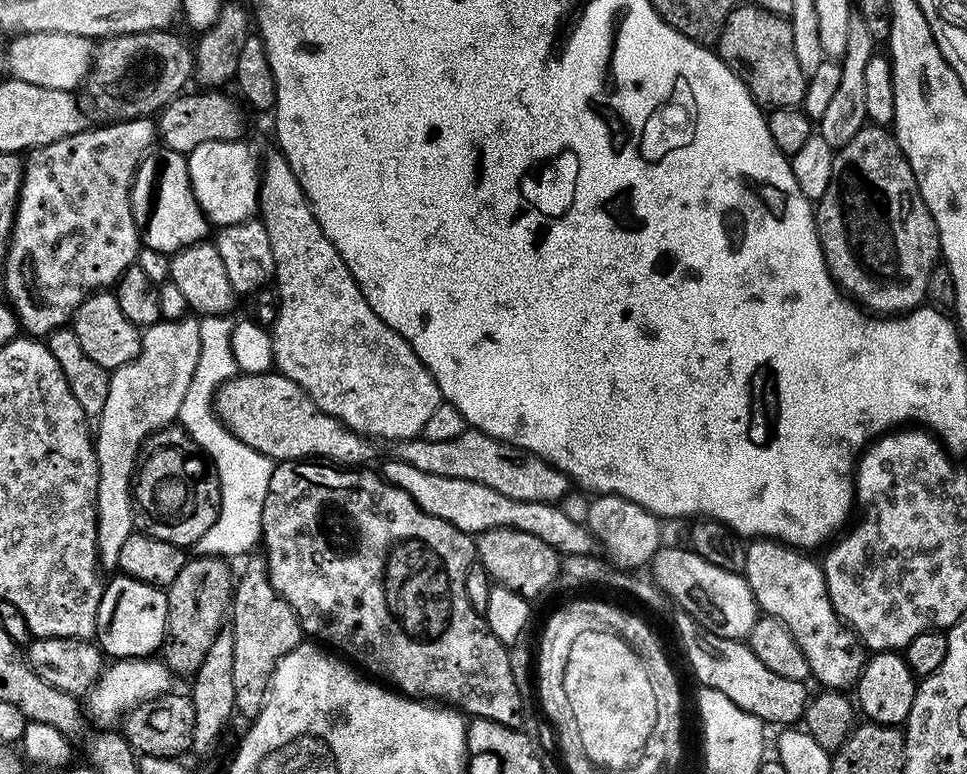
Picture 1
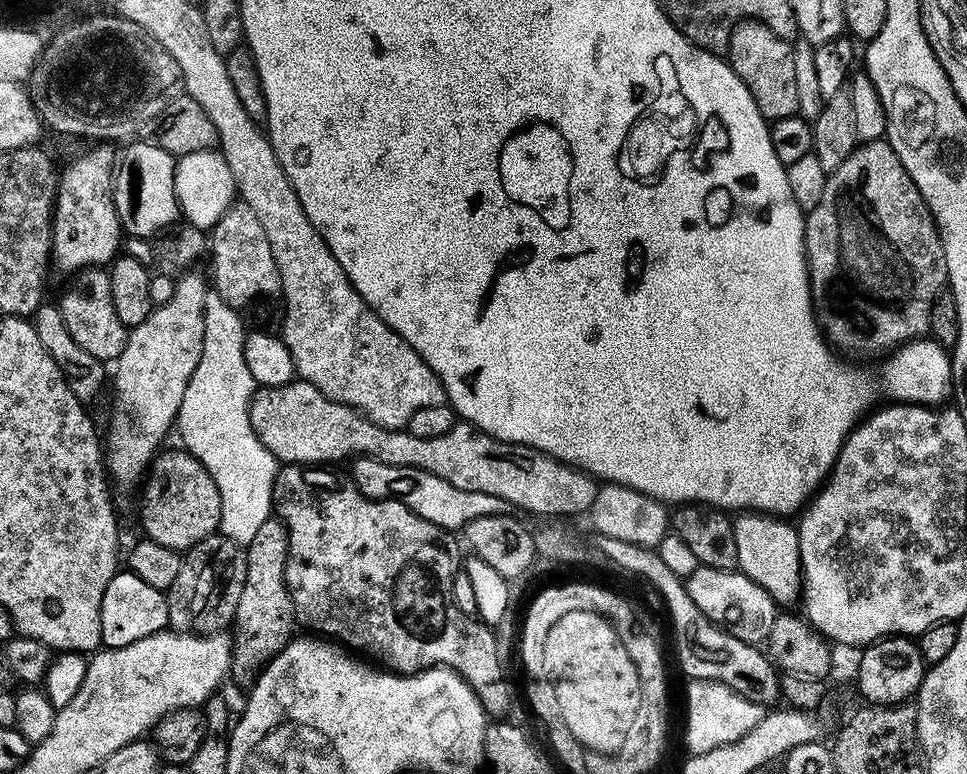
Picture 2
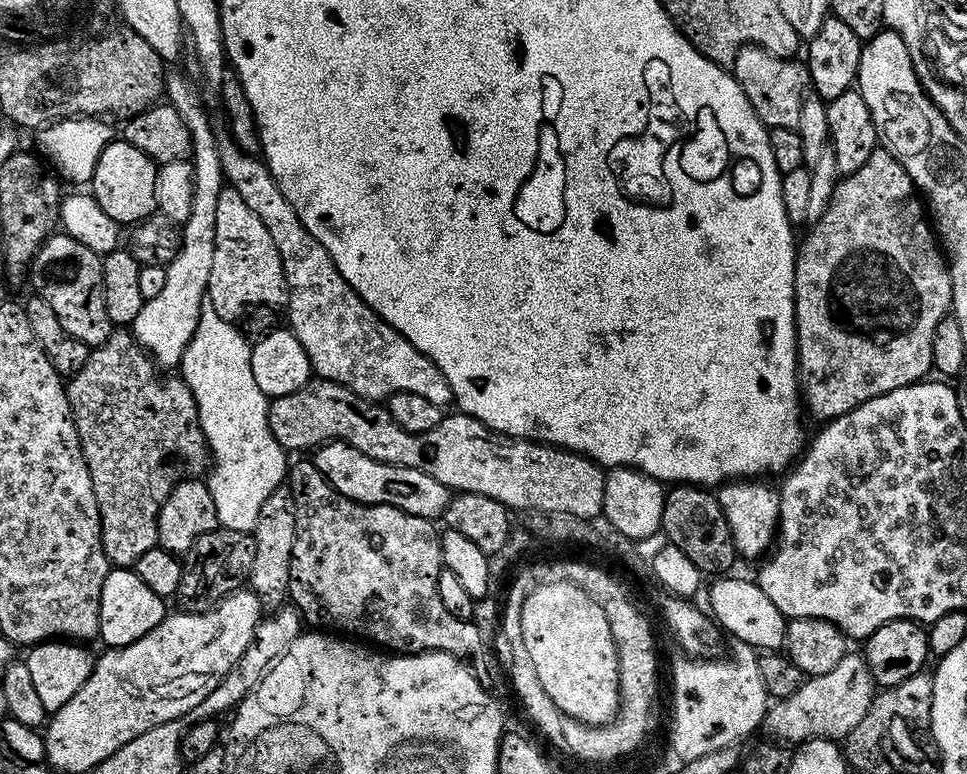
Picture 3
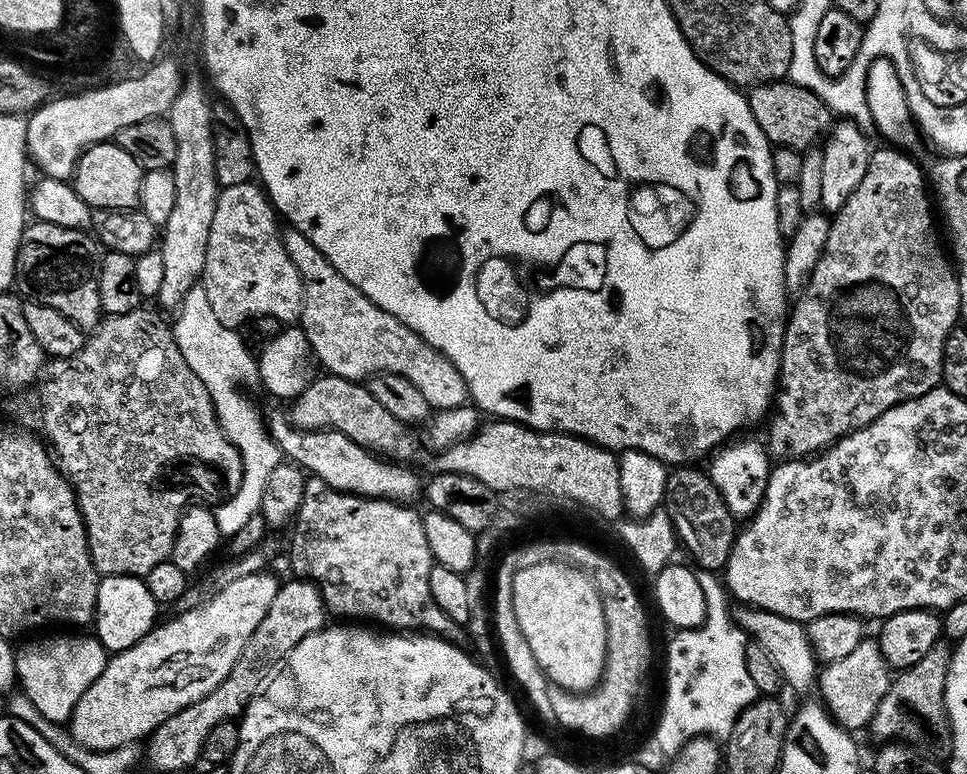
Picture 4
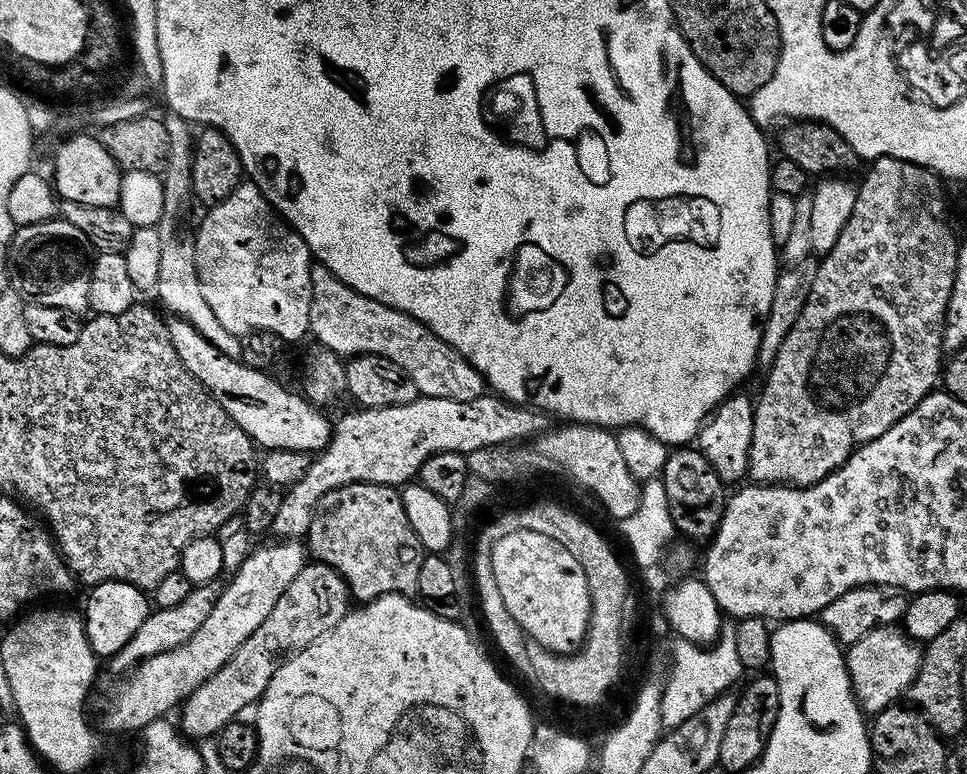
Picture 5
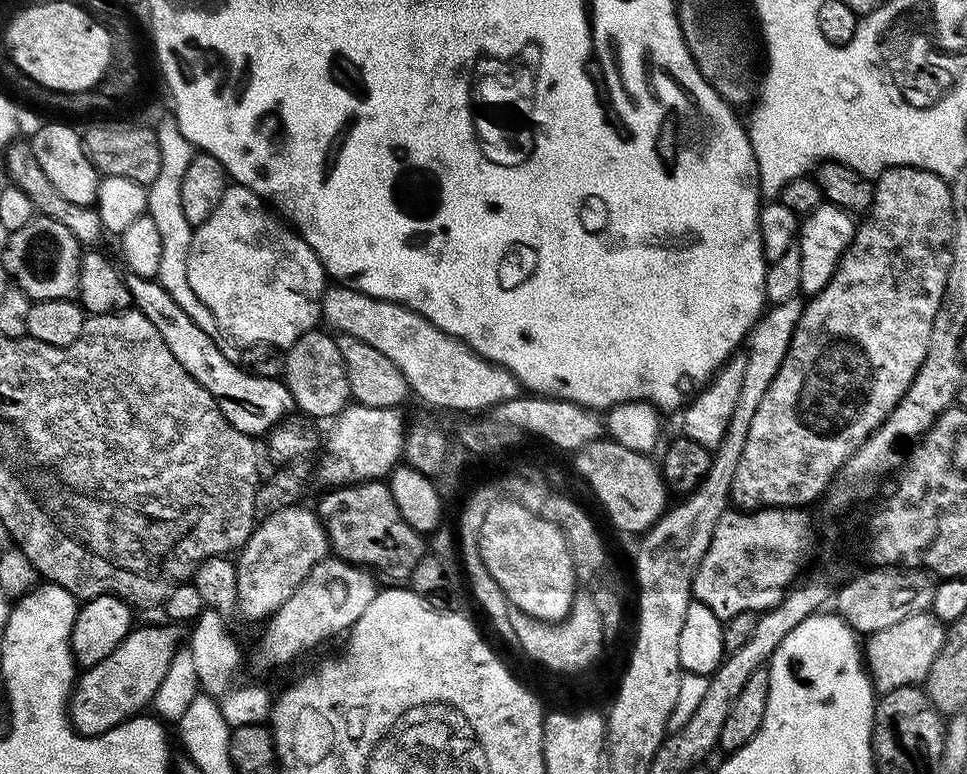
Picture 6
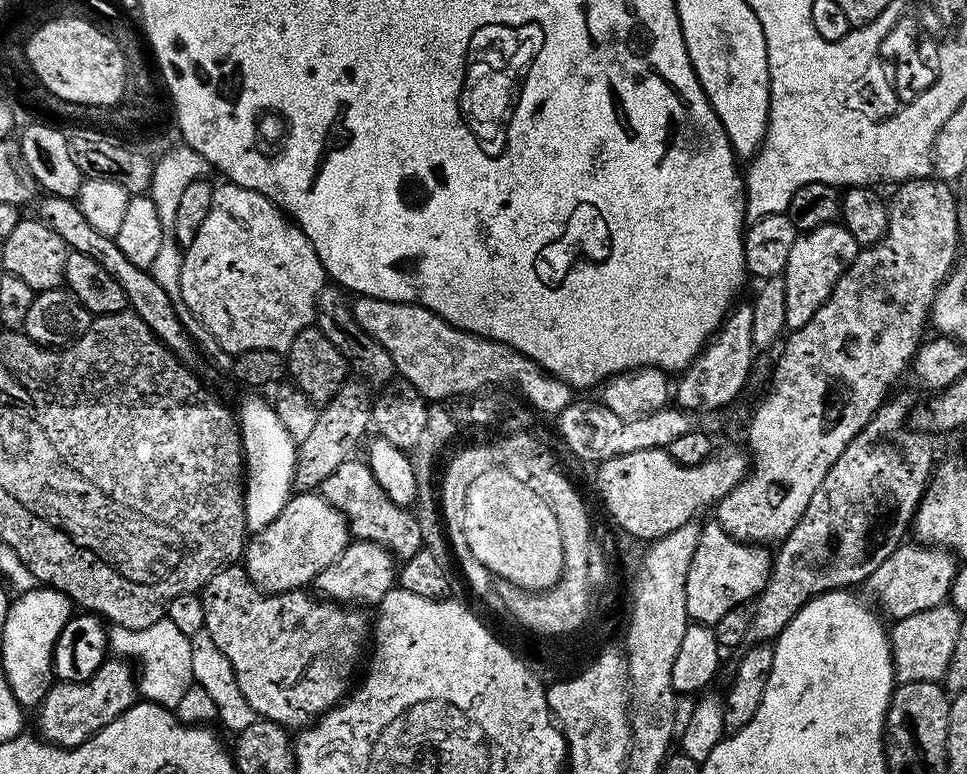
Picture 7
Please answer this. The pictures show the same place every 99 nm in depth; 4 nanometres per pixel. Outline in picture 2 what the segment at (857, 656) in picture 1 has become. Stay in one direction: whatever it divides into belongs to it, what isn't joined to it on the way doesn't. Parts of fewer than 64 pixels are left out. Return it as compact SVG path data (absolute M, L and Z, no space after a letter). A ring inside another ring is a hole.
M741 512L733 519L734 542L738 545L736 568L750 578L778 606L792 606L802 592L800 574L800 547L796 524L778 516L762 512Z

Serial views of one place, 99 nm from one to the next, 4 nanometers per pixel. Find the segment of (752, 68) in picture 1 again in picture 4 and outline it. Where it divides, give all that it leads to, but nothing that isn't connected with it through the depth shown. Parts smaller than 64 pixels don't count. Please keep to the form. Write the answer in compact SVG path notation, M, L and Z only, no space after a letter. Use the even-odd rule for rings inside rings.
M787 79L755 85L747 93L747 98L750 114L754 114L754 122L758 122L762 134L766 134L769 144L773 146L790 146L805 153L831 129L834 123L834 114L828 109L825 101L820 100L810 90Z

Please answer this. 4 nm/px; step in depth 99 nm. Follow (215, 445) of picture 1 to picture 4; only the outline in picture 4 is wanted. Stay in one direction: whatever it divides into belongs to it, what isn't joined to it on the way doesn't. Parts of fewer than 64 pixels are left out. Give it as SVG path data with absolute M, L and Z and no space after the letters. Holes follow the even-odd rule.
M197 286L184 295L184 301L175 313L176 324L171 325L172 336L176 340L178 350L182 350L182 358L202 378L210 398L214 402L214 410L222 430L228 441L238 450L242 458L242 482L233 496L215 505L216 521L221 537L231 538L252 516L260 511L262 489L274 466L282 462L280 447L272 440L265 417L248 401L240 384L255 385L258 380L258 360L250 351L236 328L228 328L214 315L210 306L210 298L206 298L203 286Z

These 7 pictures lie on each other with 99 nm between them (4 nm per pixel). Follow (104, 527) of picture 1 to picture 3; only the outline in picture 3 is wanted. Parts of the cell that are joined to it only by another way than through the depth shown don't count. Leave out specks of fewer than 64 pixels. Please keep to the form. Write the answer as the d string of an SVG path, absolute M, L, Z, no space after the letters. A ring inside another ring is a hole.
M169 75L166 80L166 100L180 111L184 125L188 128L190 141L190 163L194 191L190 218L182 221L180 228L180 248L176 257L166 265L166 283L158 298L144 301L138 318L130 326L130 331L145 352L161 369L172 370L184 357L190 338L198 326L202 306L206 303L210 269L214 266L214 234L218 218L218 194L225 187L224 171L218 158L217 133L212 133L212 124L208 121L208 112L200 105L200 96L196 88L184 76Z

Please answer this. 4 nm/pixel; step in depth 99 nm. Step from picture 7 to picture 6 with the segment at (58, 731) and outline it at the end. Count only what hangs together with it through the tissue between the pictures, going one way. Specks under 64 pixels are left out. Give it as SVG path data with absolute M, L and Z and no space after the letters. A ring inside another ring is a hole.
M164 624L133 627L128 637L114 646L114 650L110 650L110 654L106 654L102 662L83 669L75 677L68 697L68 719L80 735L100 736L114 726L141 715L151 705L156 691L160 689L162 678L166 678L166 670L178 651L177 629Z

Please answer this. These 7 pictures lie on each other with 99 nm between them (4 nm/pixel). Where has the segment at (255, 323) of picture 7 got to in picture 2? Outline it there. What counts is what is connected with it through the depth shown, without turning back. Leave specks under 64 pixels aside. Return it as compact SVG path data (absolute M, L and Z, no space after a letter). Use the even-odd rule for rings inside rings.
M234 202L226 214L222 214L210 232L210 260L211 256L212 272L216 275L215 291L232 308L240 310L280 292L278 266L274 262L274 254L270 254L270 242L266 242L266 230L262 230L258 218L254 218L254 210L250 210L250 206Z

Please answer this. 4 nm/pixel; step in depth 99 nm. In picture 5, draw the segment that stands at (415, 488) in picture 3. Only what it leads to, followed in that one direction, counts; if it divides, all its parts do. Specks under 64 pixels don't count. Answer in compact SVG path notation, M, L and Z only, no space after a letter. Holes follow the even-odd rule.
M172 318L167 321L167 325L170 342L174 350L178 350L178 358L182 358L182 366L186 366L186 370L190 370L190 374L194 374L194 378L200 380L204 389L218 402L218 406L226 410L228 417L251 438L253 444L264 450L277 448L309 454L320 453L328 445L332 437L333 421L331 419L328 421L324 417L325 413L309 400L305 400L299 391L291 392L286 385L279 384L274 377L268 376L272 374L246 366L237 357L220 355L220 351L209 340L202 338L202 334L198 334L198 330L194 330L194 326L185 320Z

